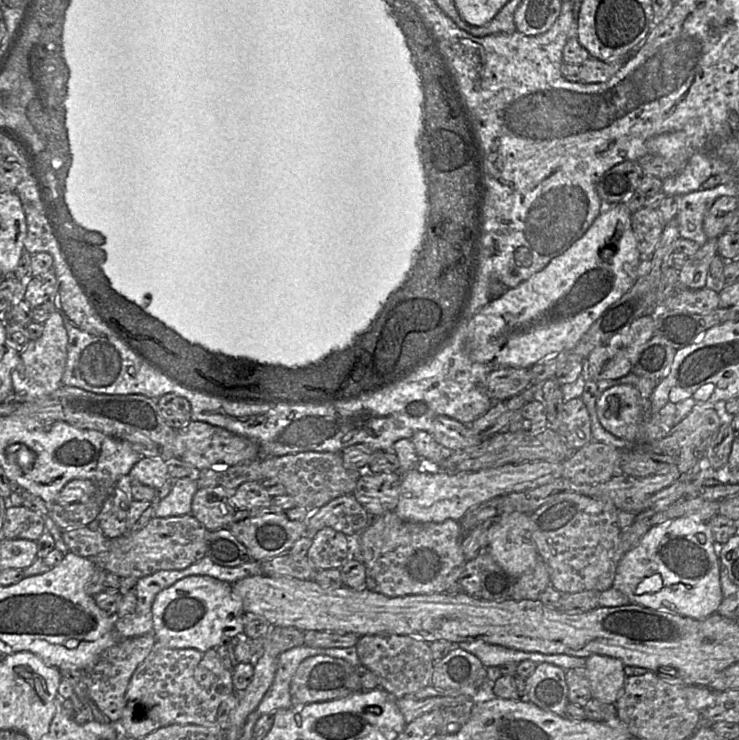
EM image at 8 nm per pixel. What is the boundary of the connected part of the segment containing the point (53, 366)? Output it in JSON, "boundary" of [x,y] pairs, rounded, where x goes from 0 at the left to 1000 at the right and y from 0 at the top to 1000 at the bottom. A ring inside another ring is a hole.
{"boundary":[[[77,422],[69,423],[57,439],[57,453],[51,458],[38,461],[35,469],[26,477],[26,492],[15,503],[19,541],[23,543],[53,539],[84,520],[91,484],[91,447],[84,428]]]}

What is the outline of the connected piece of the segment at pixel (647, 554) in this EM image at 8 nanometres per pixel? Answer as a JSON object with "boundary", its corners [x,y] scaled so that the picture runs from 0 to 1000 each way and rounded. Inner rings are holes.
{"boundary":[[[932,697],[912,700],[882,711],[865,734],[847,747],[836,762],[829,793],[842,800],[854,816],[889,826],[904,826],[924,834],[953,836],[966,830],[976,812],[972,734],[955,704]]]}

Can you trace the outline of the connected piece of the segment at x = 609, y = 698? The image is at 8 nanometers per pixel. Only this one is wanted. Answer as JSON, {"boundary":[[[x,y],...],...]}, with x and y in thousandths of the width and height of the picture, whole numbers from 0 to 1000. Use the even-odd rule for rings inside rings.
{"boundary":[[[802,884],[793,889],[792,903],[798,922],[801,943],[832,951],[843,930],[846,899],[835,889]]]}

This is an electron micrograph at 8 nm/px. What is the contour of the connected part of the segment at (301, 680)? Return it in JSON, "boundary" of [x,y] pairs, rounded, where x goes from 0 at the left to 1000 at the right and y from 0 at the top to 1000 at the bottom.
{"boundary":[[[444,885],[421,886],[410,892],[394,923],[394,942],[398,953],[440,949],[471,942],[491,934],[483,901],[471,893]]]}

